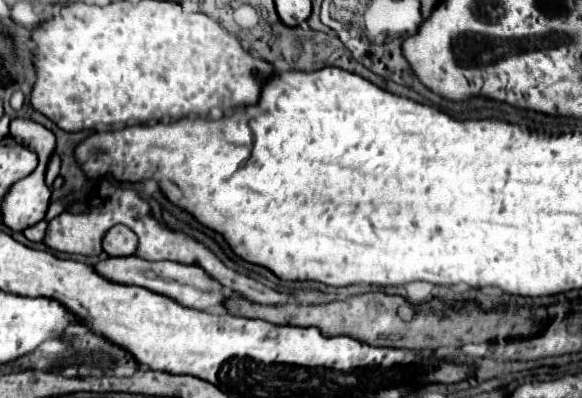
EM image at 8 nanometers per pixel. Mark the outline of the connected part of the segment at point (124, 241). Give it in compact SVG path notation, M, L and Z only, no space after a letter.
M113 226L103 240L103 250L109 256L135 256L137 238L127 226Z

